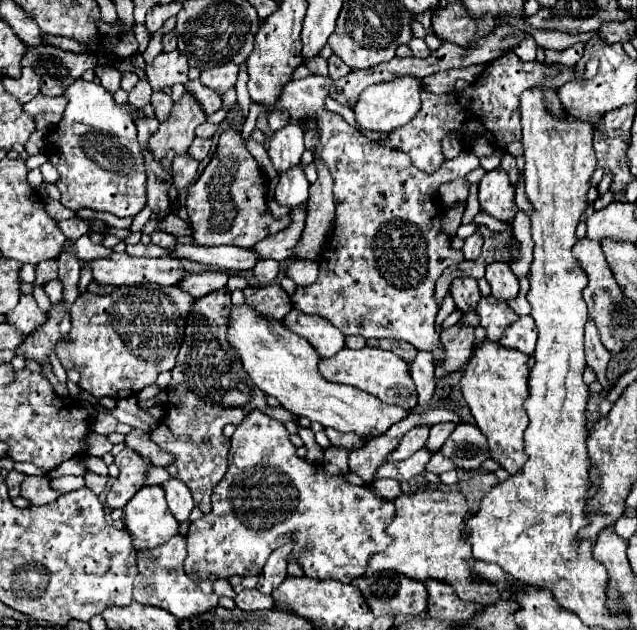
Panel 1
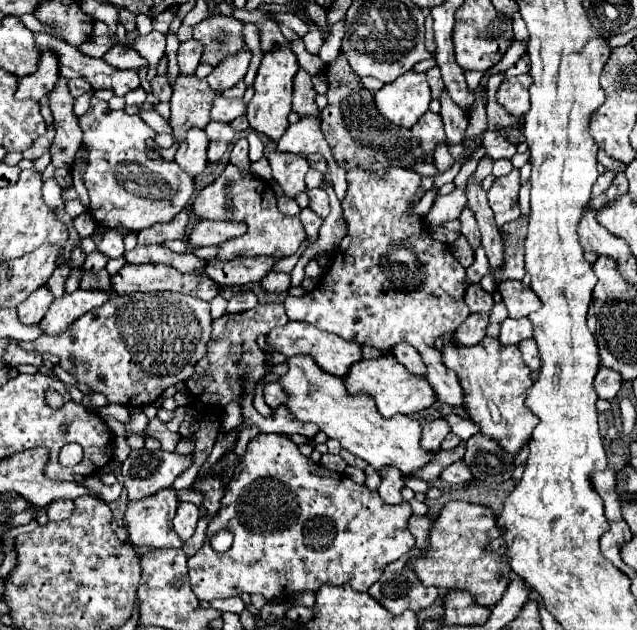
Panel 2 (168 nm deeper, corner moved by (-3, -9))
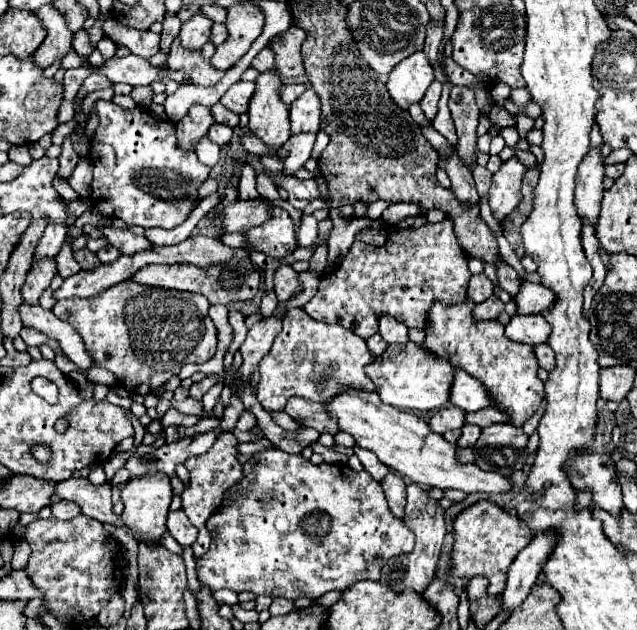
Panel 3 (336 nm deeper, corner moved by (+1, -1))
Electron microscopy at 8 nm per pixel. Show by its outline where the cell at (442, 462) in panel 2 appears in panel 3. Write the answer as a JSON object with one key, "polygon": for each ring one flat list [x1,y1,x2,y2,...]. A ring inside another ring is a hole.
{"polygon":[[467,424,463,426,461,430,461,440,457,442,457,446,473,446,477,442,477,438,481,436,481,428,479,426,473,426,473,424]]}

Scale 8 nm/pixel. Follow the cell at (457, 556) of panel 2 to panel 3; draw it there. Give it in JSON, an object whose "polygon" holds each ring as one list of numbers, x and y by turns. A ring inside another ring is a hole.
{"polygon":[[481,500,455,518,455,544,451,558,451,574,457,578,485,576,489,578,489,594,497,596,505,590,507,570,515,556,533,540,533,532,517,516,515,510,503,510,495,502]]}

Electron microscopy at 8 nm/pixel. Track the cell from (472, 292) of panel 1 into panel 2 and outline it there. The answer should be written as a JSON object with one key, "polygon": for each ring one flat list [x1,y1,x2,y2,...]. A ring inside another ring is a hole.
{"polygon":[[471,284,465,290,465,304,469,306,471,312,491,312,493,298,481,288,481,284]]}

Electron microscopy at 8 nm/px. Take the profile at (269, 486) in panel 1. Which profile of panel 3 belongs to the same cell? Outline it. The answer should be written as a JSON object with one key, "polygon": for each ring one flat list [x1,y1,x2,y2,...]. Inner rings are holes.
{"polygon":[[263,450,263,452,253,454,253,458,243,466,243,474,245,474,245,478,239,484,239,488,235,488,231,494,225,496,221,510,217,514,213,514,207,522,207,528,209,528,209,532,215,534,215,538,211,542,209,552,197,560,197,574,199,574,199,580,205,586,209,586,211,590,229,588,233,592,253,592,257,596,263,594,269,598,295,600,299,596,305,596,309,600,317,600,329,590,347,590,351,584,361,582,361,580,379,580,379,572,389,558,413,552,415,538,413,538,411,530,405,526,403,520,399,520,391,514,391,510,387,508,387,500,381,490,381,484,375,482,367,472,353,472,349,466,339,466,339,464,315,466,309,460,305,460,301,454,287,454,283,450]]}

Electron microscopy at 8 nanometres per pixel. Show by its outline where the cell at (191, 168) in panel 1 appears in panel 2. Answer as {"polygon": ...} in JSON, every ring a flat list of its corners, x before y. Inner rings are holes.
{"polygon":[[191,130,191,134,187,134,185,142,179,144,177,154,175,154,175,162,195,180,203,174,205,166,207,166,207,136,203,134,203,130]]}

